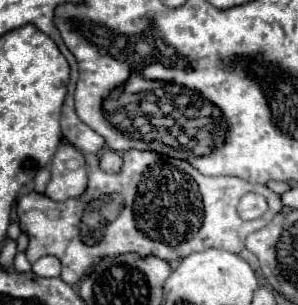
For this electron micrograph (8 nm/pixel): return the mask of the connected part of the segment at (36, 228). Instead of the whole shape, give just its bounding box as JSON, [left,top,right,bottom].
[16,150,282,284]

